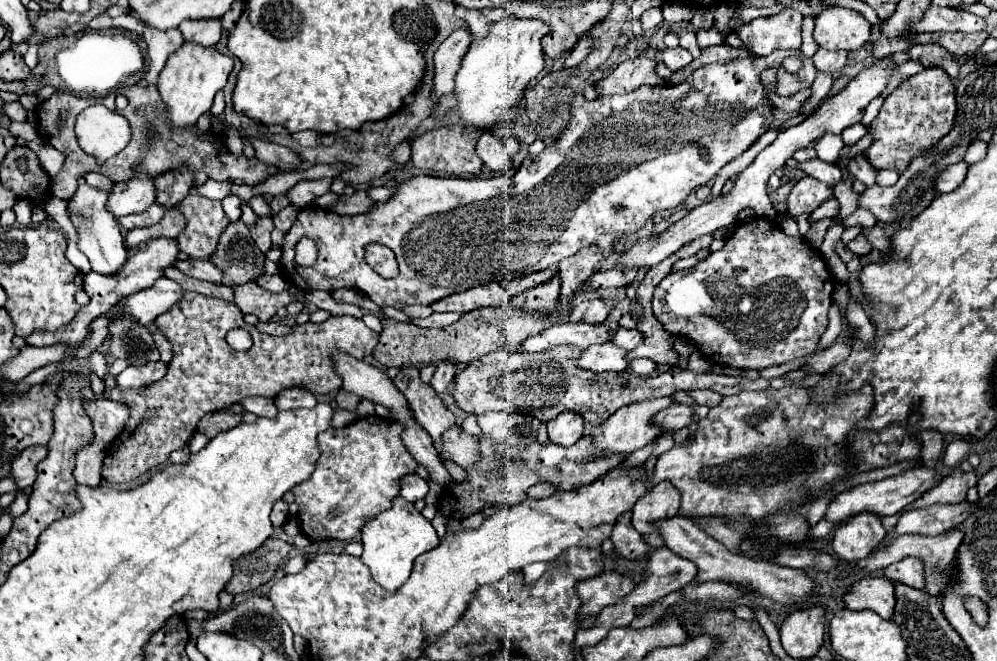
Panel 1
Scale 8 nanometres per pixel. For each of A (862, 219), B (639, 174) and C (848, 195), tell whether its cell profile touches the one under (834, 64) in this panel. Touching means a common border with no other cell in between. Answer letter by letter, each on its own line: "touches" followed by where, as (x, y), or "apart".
A: apart
B: touches (813, 63)
C: apart

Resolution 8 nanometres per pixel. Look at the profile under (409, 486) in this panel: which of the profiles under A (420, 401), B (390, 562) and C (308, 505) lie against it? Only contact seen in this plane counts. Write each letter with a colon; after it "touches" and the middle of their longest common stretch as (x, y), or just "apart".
A: apart
B: touches (405, 499)
C: touches (401, 478)

